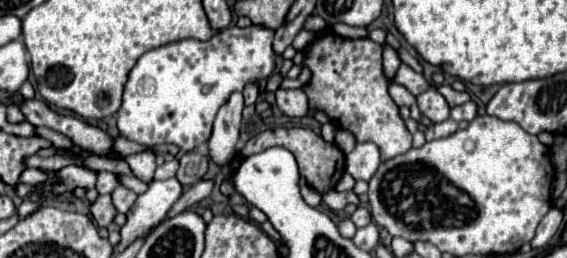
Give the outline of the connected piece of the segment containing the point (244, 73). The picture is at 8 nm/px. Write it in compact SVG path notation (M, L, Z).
M227 27L217 31L209 41L183 39L177 43L169 43L147 51L139 57L137 65L129 73L129 81L125 83L123 105L117 111L117 127L125 139L135 143L155 147L161 143L173 143L181 151L193 151L201 143L209 141L213 119L217 109L227 101L233 91L241 91L247 83L259 81L271 75L275 67L275 53L271 49L273 31L265 27Z

